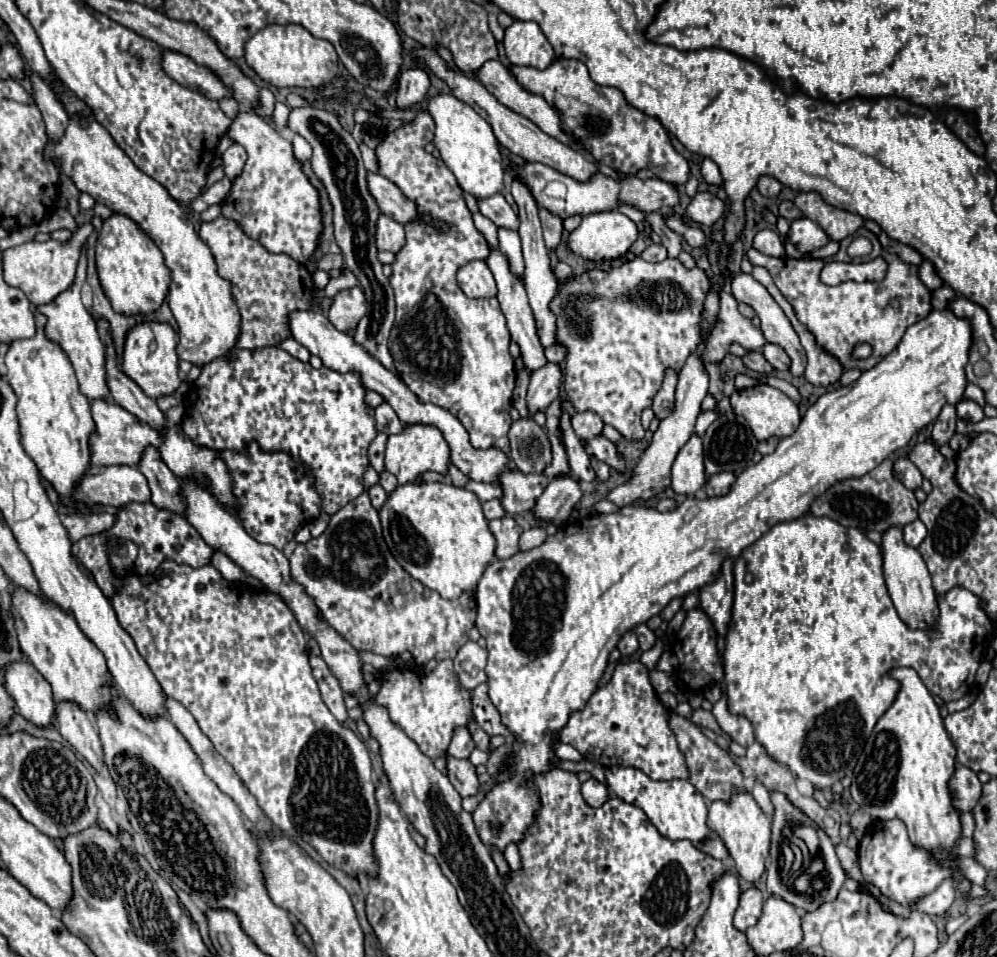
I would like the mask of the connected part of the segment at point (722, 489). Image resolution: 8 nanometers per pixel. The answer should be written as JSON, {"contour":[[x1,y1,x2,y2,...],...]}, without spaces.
{"contour":[[720,472,720,474,714,474,712,478,708,478,706,482,706,494,708,496,722,496,722,494,728,494,730,486,734,484,734,474,732,472]]}

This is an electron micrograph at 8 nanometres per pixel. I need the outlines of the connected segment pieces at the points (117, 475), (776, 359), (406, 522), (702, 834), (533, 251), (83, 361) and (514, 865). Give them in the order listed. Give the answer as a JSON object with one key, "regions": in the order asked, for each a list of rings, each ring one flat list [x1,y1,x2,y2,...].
{"regions":[[[92,466,78,482,74,498,120,508,130,502,150,502,150,488,134,466]],[[766,344,764,346,764,358,776,368,776,370,788,370,790,368,790,356,776,344]],[[430,482,430,484,404,484,388,496,386,504,380,510,380,520,384,528,384,540,398,560,398,564,426,588,436,590,442,598,454,600,462,592,474,592,478,580,482,578,484,570,494,558,496,538,488,528,488,520,482,514,482,504,478,502,476,494,468,492,466,488,458,488,446,482]],[[610,766,606,768,606,784,610,790,628,804,634,804,646,812,652,824,670,840,690,840,698,850,710,854,716,860,726,860,728,850,722,838,708,828,706,824,706,800,688,780,668,780,668,782,654,782,644,772,626,766]],[[518,178,510,180,510,194,514,196,516,204,518,204,518,216,520,216,520,228,518,234,522,238,522,252,524,252,524,262,526,262,526,270,524,270,524,286,530,298,530,306,534,310,534,318,538,324,538,338,542,342,542,346,552,346,556,344,556,318,550,312,548,304,556,294,558,288,558,280,552,274,552,266,550,266,550,256,548,250,544,246,542,240,542,228,540,228,540,218,538,218,538,204,534,202,534,196,530,194,530,188,524,182,518,182]],[[86,244,82,246,82,254,78,260,78,268,76,268,76,280,72,282,70,290,64,290,62,294,58,294,58,298,54,298,54,302,36,306,36,312,46,316,46,324,44,324,44,334,50,342,58,344,62,348,62,352,68,356,68,360,72,362,74,370,76,370,76,378,80,382,80,390,84,396,88,396,90,400,96,398,108,398,110,390,106,386,106,370,104,370,104,344,98,336,96,330,96,320,92,318,92,314,84,308,82,300,80,300,80,288,86,282]],[[510,842,510,844,506,846,504,858,506,858,506,862,508,862,508,866,510,866,512,870,518,870,518,868,520,868,520,854,518,854,518,848,516,848,514,842]]]}

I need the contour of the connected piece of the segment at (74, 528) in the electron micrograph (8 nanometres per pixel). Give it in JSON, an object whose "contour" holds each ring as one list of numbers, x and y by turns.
{"contour":[[94,514,94,516,62,516,62,524,66,526,70,540,78,542,82,536,90,536,96,534,100,530,108,530,112,528,116,522,116,514]]}

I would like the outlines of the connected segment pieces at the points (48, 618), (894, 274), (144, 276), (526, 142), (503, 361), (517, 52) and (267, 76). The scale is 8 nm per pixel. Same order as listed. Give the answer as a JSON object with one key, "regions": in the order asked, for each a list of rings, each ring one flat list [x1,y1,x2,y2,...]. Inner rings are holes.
{"regions":[[[14,586,12,618,14,618,14,628,24,656,36,666,36,670,52,686,52,694,56,702,72,700,82,710,88,712,96,712,100,706,110,704,112,676,106,668,106,658,80,630,72,612,62,610,46,596,28,592,22,586]],[[860,228,854,236,848,236,840,242,840,250,836,254,836,260,840,262,852,262,852,258,846,254,846,246,858,238,858,236,866,236,872,244,874,250,870,254,870,260,882,256,888,262,888,274,884,276,884,280,880,282,842,282,838,286,826,286,820,282,820,270,826,264,826,260,812,260,812,258,770,258,766,254,760,254,758,250,748,250,748,258,754,266,764,266,776,288,788,298,788,302,794,306,796,318,808,328,808,332,814,336,816,344,822,346,822,350,834,358,838,358,838,362,842,364,844,370,850,368,858,368,858,370,868,370,872,366,876,366,886,354,890,354,896,346,898,340,902,338,904,330,908,326,912,326,914,322,926,318,926,314,930,314,932,310,932,292,922,284,920,276,918,276,918,268,912,264,902,262,896,254,886,252,878,238,866,230],[868,342,874,352,870,358,866,360,852,360,852,348,856,344]],[[122,214,104,220,96,246,96,266,104,294,110,298,110,304,118,314,152,314,168,296,172,276,164,264,162,252,130,218]],[[420,48,420,50,414,50,412,54,418,56,438,78,446,80,448,86,450,86,450,90,452,90,452,94,454,94,458,100,462,100,462,102,466,102,468,106,472,106,486,122,490,122,492,132,494,132,494,136,498,138,498,142,500,142,504,148,508,148,512,154,522,156,526,162,542,162,542,164,546,164,546,166,550,166,550,168,554,168,554,170,562,170,562,174,570,174,570,178,578,178,578,182,586,182,586,178,590,178,590,174,596,174,596,172,598,172,598,164,592,162,592,160,588,160,588,158,582,154,582,150,576,150,576,148,572,148,572,146,568,146,568,144,564,144,564,142,560,142,560,140,556,140,556,138,544,134,534,122,530,122,528,118,524,118,524,116,512,112,512,110,506,108,506,106,502,106,502,104,500,104,480,82,476,82,474,78,466,78,464,74,458,74,458,72,454,72,454,70,448,70,446,62,444,62,432,48]],[[418,110,414,120,406,122,394,132,384,134,380,144,376,146,378,174,394,182,404,194,404,198,416,204,418,216,424,216,424,214,438,216,442,224,442,226,432,226,424,220,412,220,404,224,406,244,396,254,396,260,392,262,392,276,390,276,390,286,396,294,396,318,400,322,394,326,390,334,390,352,394,356,396,368,402,378,412,376,426,382,436,382,436,384,408,384,408,388,422,402,432,402,448,410,450,414,454,414,468,430,470,442,474,448,498,446,504,452,508,452,508,430,512,424,510,398,516,382,516,370,514,370,514,358,508,352,510,332,506,330,506,318,496,298,488,298,488,300,466,298,466,294,456,284,458,268,472,260,486,260,486,254,490,254,490,246,486,238,476,230,472,222,472,212,464,202,462,188,458,186,454,174,446,168,446,164,440,158,434,158,424,150,424,146,432,142,432,138,434,138,434,120,426,110]],[[514,20,504,30,504,50,512,64,546,68,554,60,554,50,536,22]],[[270,24,256,32,246,44,246,62,262,80,278,88,314,88,328,84,338,76,338,56,334,46,328,40,314,38,300,24]]]}

